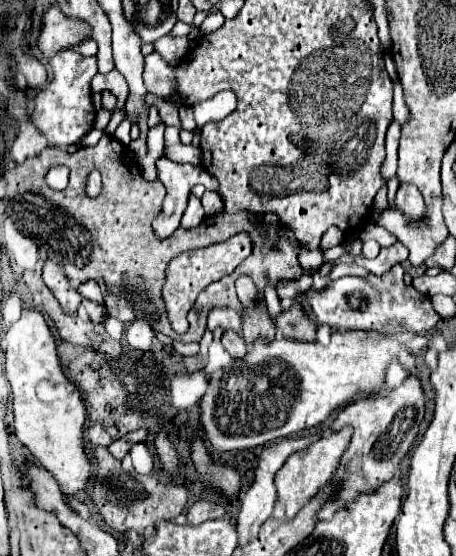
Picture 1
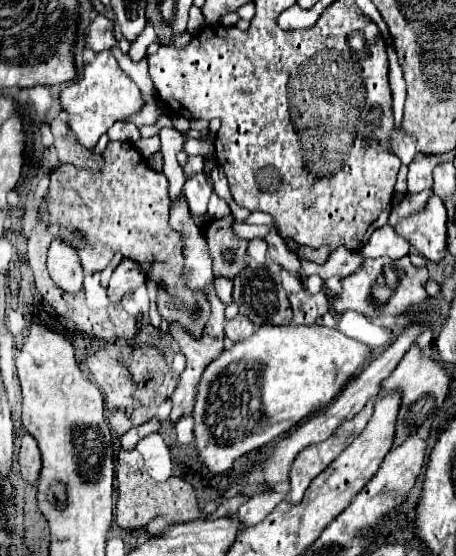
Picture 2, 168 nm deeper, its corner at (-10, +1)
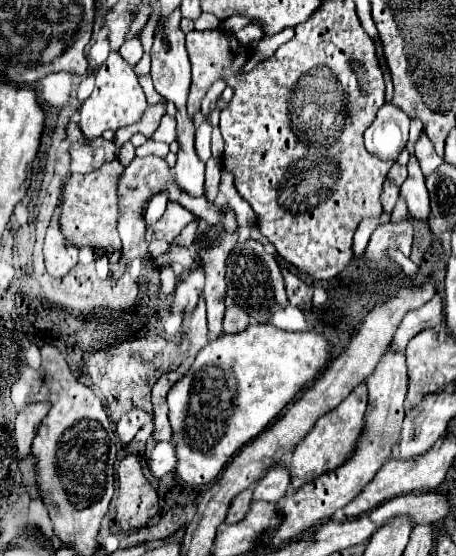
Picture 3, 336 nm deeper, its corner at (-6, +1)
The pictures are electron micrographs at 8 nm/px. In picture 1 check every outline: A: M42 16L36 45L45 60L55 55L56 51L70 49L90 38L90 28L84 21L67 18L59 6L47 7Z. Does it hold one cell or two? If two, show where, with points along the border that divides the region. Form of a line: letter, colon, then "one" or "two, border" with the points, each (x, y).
A: one

